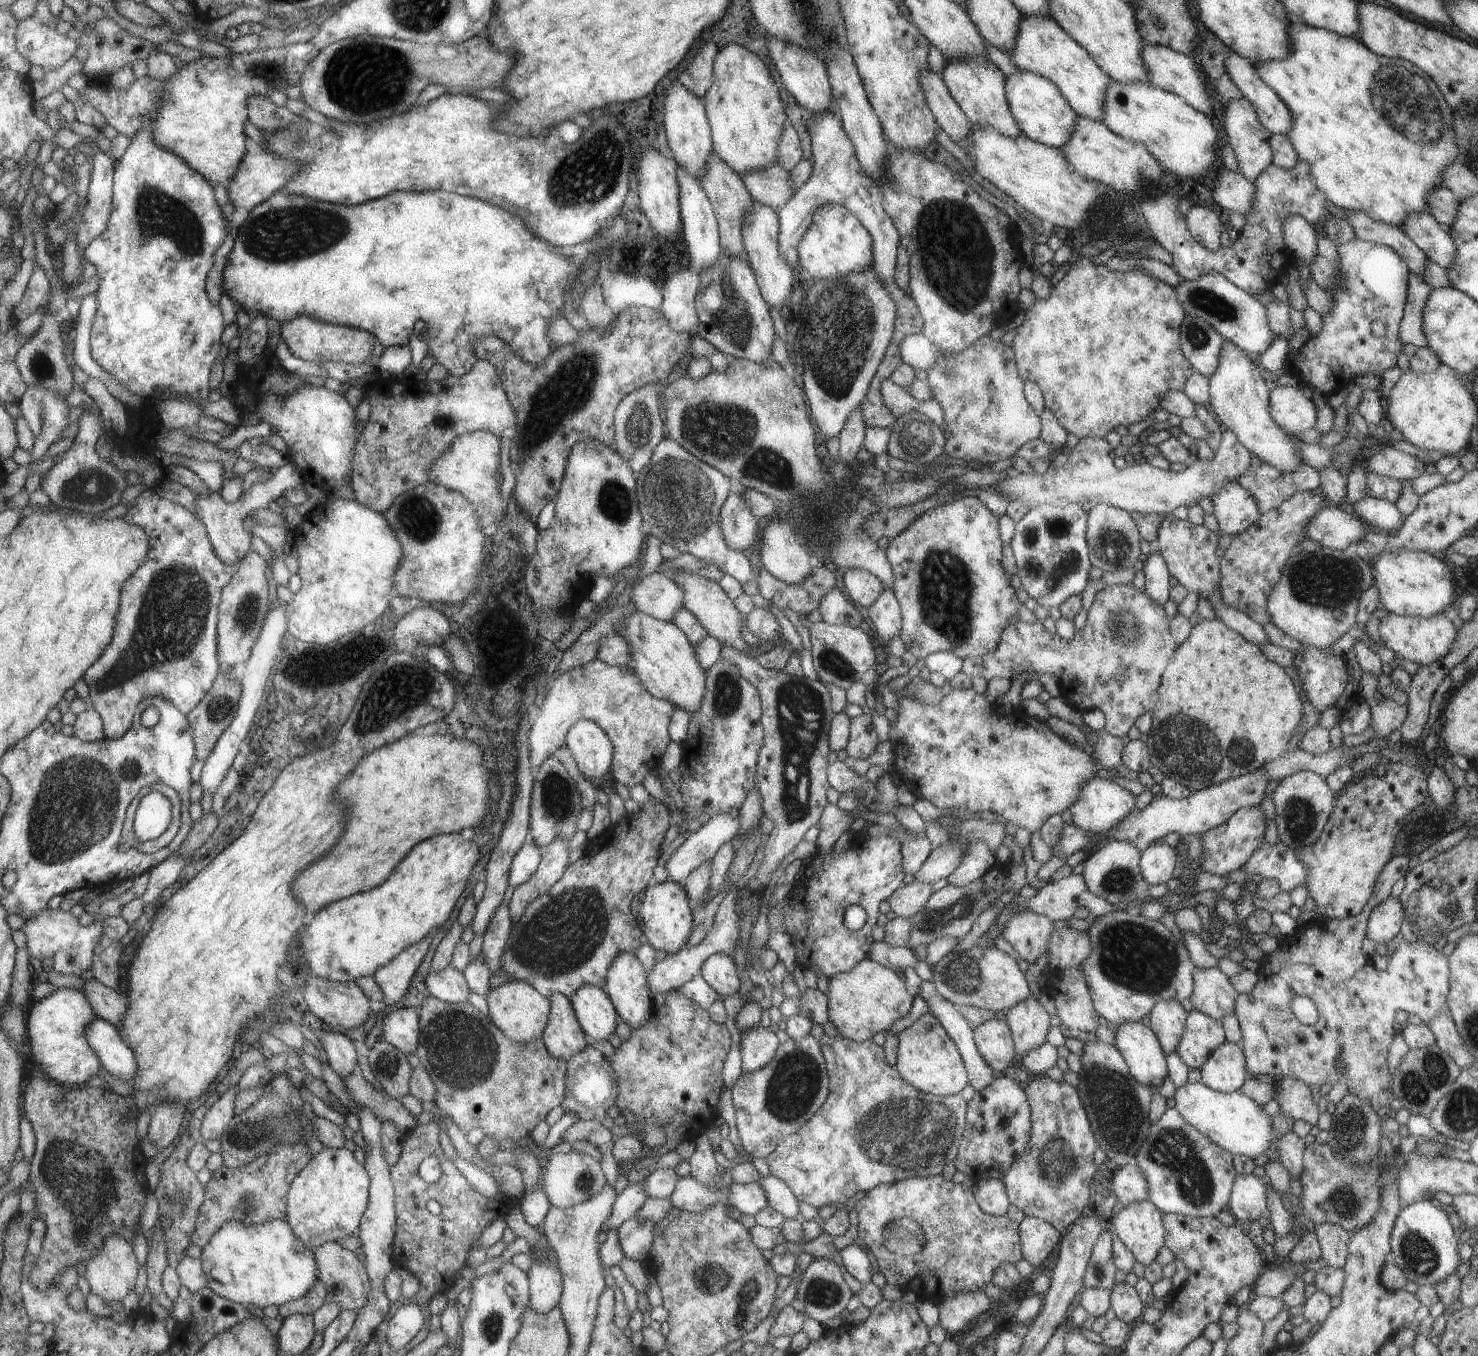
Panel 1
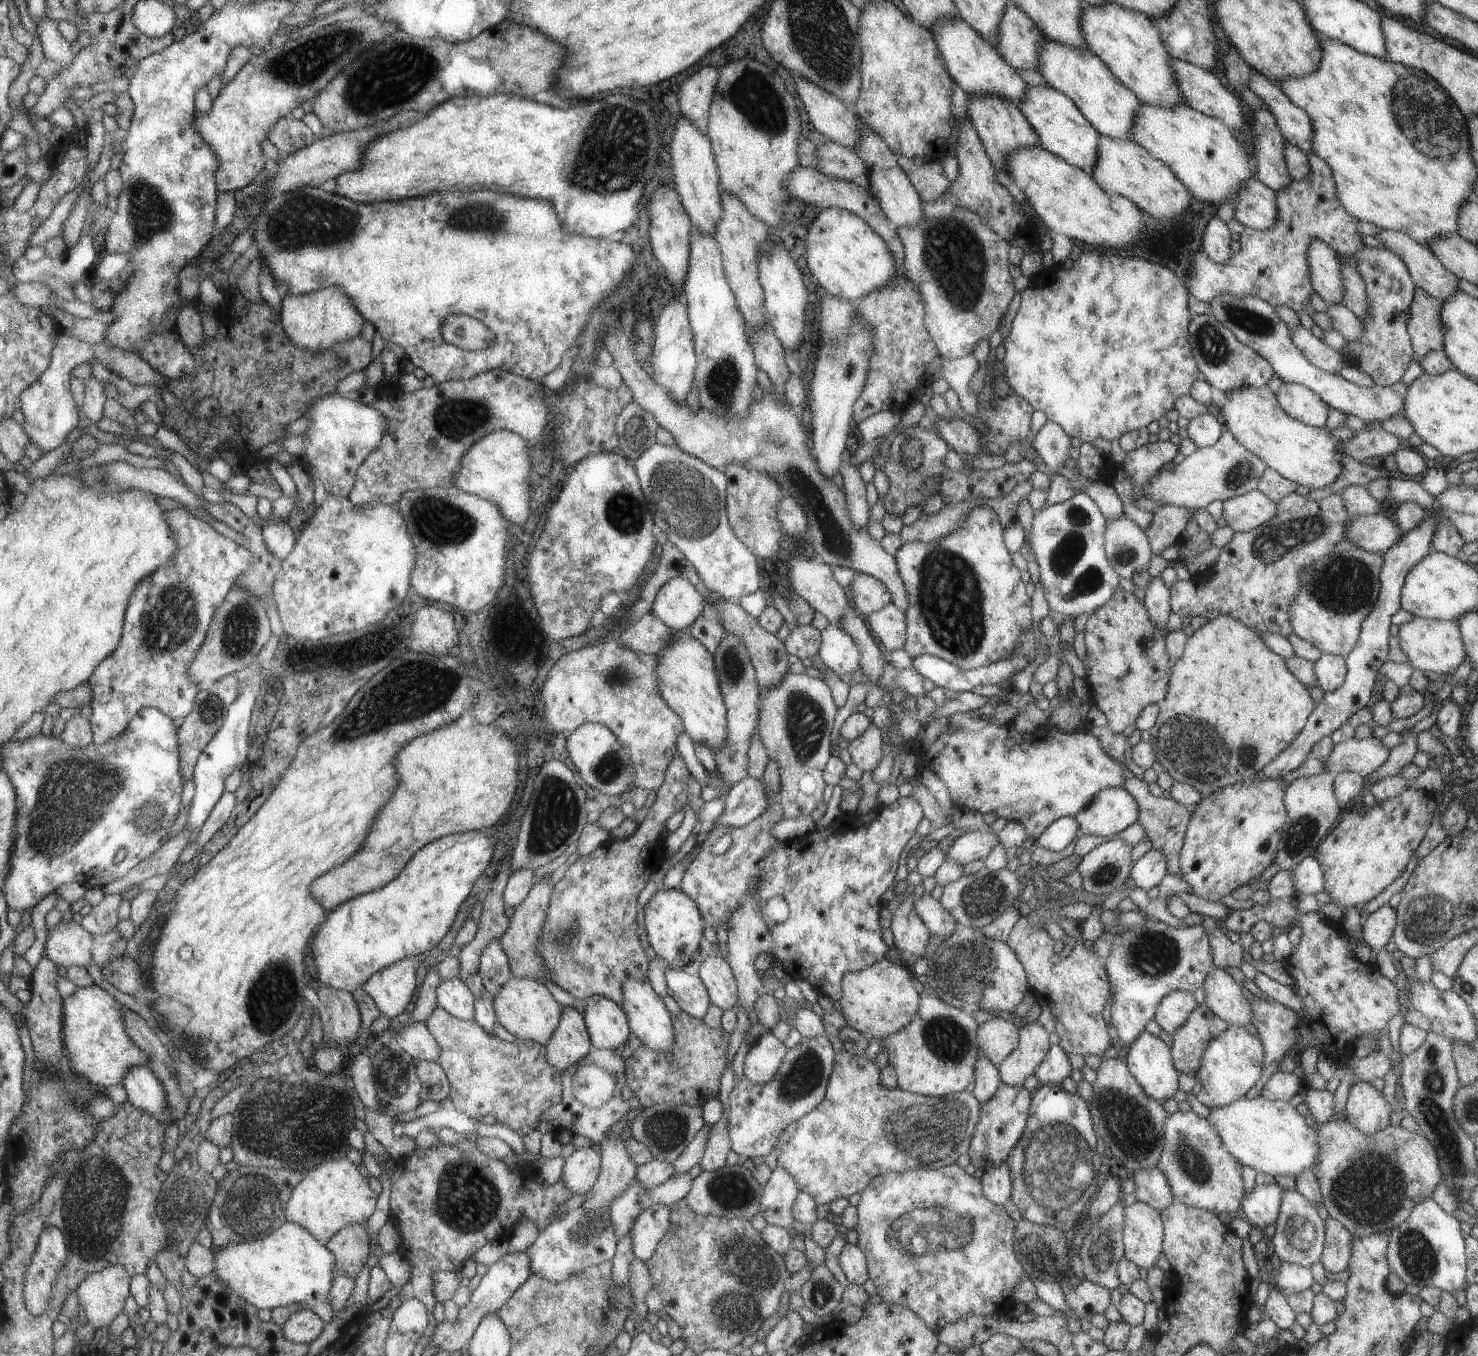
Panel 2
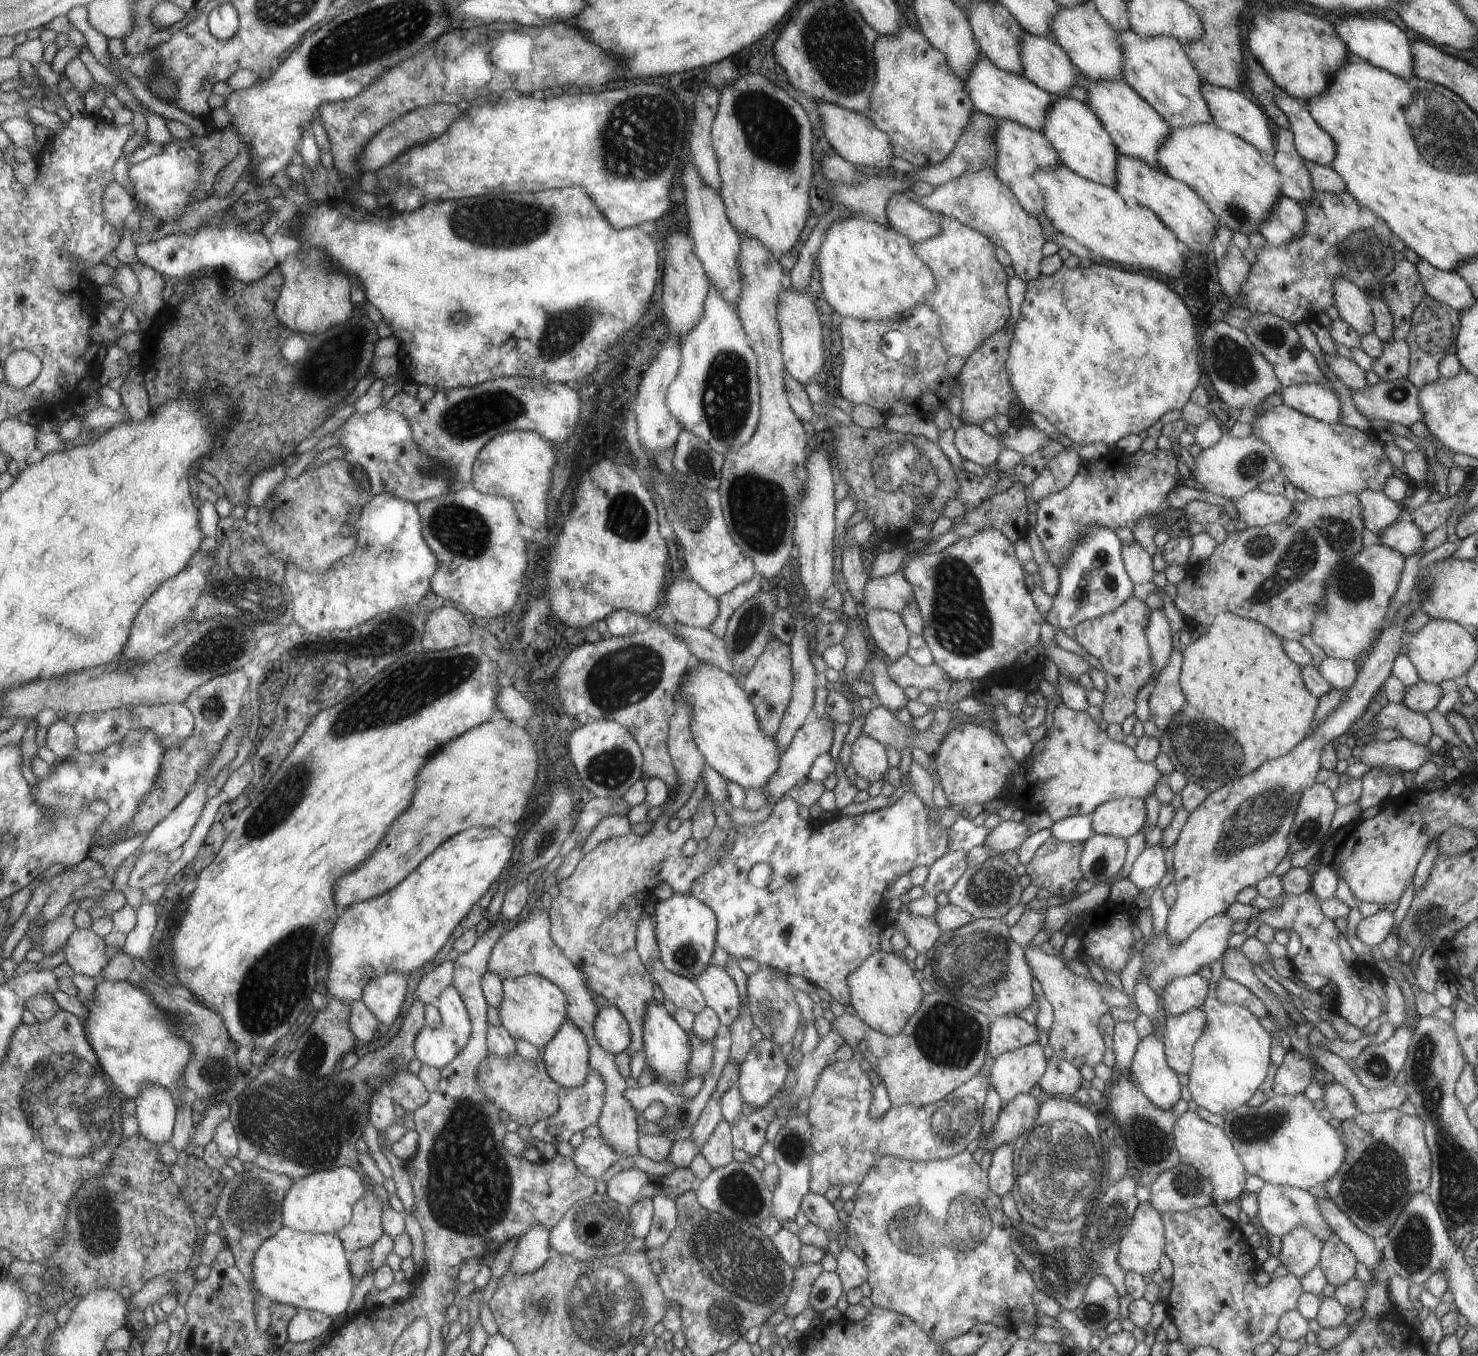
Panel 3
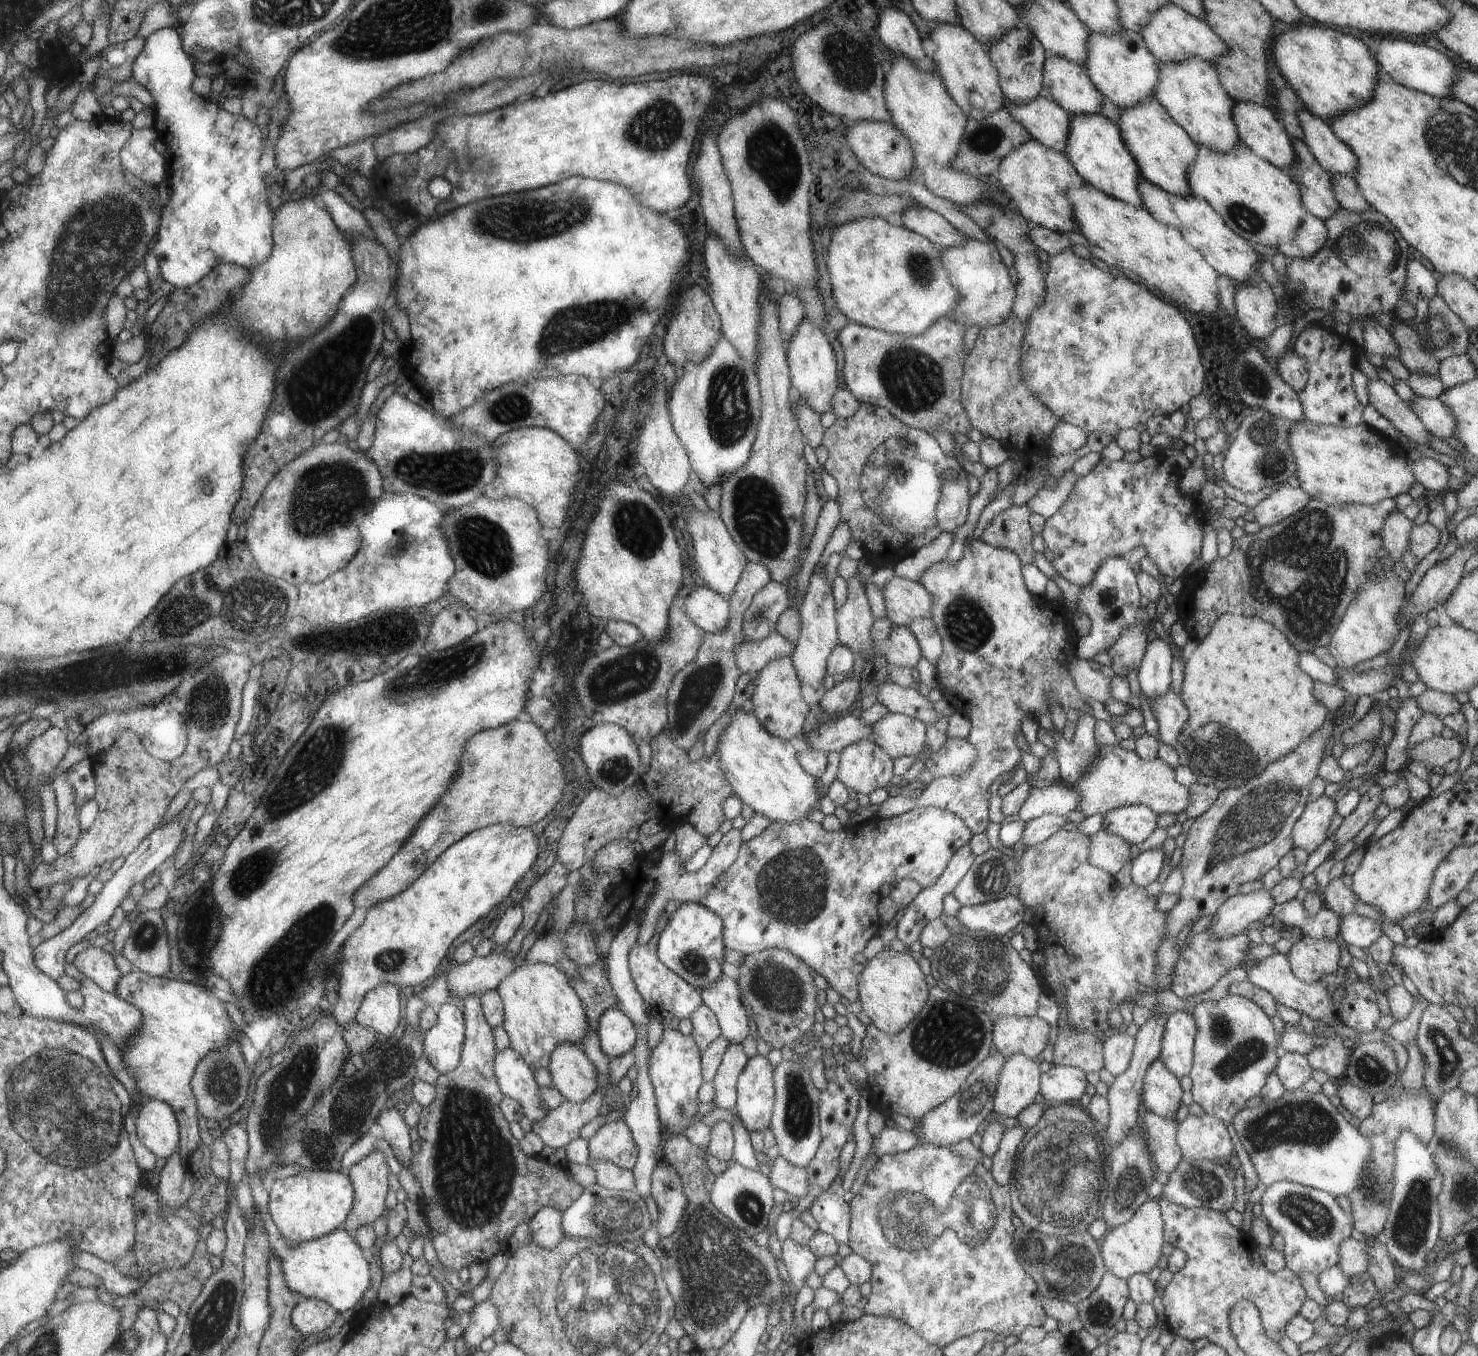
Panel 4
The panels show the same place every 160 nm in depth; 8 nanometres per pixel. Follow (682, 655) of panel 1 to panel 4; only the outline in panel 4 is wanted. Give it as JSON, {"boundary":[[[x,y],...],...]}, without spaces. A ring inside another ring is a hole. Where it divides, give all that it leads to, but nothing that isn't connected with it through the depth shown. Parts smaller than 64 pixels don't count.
{"boundary":[[[743,705],[733,712],[731,722],[717,738],[715,754],[720,757],[719,768],[724,770],[743,806],[767,816],[771,823],[789,824],[805,818],[808,812],[818,808],[819,800],[826,794],[821,792],[821,782],[799,764],[791,741],[767,733],[751,710],[745,712],[745,708]]]}

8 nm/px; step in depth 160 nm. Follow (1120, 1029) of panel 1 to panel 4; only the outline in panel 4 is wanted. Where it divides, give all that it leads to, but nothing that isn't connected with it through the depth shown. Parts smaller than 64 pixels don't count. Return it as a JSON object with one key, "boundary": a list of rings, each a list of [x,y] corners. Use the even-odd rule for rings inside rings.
{"boundary":[[[1157,1058],[1147,1068],[1142,1079],[1140,1104],[1146,1110],[1161,1118],[1173,1119],[1175,1110],[1179,1108],[1181,1098],[1179,1080]]]}

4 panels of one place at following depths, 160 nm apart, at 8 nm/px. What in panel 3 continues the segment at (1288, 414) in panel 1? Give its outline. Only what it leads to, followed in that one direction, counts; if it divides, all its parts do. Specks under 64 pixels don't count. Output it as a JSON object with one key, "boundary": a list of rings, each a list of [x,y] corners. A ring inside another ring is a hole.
{"boundary":[[[1309,382],[1283,387],[1282,405],[1296,409],[1304,416],[1326,424],[1337,424],[1341,402],[1334,390],[1322,382]]]}

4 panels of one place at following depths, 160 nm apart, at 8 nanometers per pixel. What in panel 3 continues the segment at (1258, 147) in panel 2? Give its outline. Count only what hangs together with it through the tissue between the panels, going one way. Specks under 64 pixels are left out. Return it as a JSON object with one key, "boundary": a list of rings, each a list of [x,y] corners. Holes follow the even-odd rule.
{"boundary":[[[1276,128],[1277,144],[1273,154],[1273,164],[1280,174],[1282,194],[1297,202],[1309,202],[1316,193],[1311,189],[1311,178],[1305,170],[1305,160],[1297,152],[1295,138],[1290,129]]]}

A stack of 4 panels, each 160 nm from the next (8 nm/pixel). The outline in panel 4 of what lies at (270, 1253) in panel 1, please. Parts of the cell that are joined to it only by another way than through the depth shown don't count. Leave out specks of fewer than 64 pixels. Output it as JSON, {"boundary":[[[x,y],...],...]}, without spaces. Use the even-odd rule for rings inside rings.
{"boundary":[[[278,1227],[273,1228],[269,1234],[273,1252],[281,1260],[285,1268],[285,1278],[293,1292],[299,1292],[306,1298],[327,1300],[338,1312],[355,1310],[357,1302],[362,1300],[363,1294],[370,1288],[371,1280],[370,1253],[361,1248],[356,1236],[339,1228],[317,1240],[291,1246]]]}

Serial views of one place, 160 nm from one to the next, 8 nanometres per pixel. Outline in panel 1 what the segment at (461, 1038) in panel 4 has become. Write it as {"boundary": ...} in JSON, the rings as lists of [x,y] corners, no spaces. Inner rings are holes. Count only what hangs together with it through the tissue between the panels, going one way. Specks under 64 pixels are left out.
{"boundary":[[[447,966],[445,970],[441,972],[433,972],[426,981],[428,984],[428,991],[432,997],[439,998],[441,1001],[445,1001],[451,1004],[467,1004],[467,996],[469,992],[472,992],[469,982],[467,981],[466,975],[461,970],[455,968],[455,966]],[[403,1008],[388,1014],[384,1020],[381,1040],[385,1040],[399,1050],[415,1054],[421,1046],[421,1022],[419,1009]]]}

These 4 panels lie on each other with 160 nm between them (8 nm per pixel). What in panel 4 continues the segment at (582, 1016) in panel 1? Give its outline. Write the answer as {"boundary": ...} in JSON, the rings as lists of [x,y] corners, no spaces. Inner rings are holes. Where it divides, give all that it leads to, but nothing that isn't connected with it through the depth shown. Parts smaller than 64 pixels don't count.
{"boundary":[[[611,1008],[601,1016],[597,1036],[601,1040],[603,1054],[607,1054],[613,1060],[634,1049],[638,1030],[624,1011]]]}

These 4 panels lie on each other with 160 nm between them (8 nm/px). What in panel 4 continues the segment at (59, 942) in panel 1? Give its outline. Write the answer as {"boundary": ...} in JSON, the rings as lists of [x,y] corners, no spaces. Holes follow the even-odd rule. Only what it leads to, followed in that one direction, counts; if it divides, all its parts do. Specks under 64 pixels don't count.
{"boundary":[[[102,942],[83,950],[72,964],[86,978],[95,980],[106,992],[117,992],[123,975],[115,964],[115,958],[103,948]]]}

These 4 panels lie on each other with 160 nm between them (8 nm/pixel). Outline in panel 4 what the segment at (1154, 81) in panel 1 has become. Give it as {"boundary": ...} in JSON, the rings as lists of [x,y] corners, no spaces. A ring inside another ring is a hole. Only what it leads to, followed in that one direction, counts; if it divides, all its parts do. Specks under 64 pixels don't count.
{"boundary":[[[1236,102],[1232,110],[1237,133],[1241,143],[1252,150],[1257,157],[1276,165],[1279,169],[1289,169],[1298,162],[1296,148],[1291,138],[1279,128],[1279,122],[1266,107]]]}

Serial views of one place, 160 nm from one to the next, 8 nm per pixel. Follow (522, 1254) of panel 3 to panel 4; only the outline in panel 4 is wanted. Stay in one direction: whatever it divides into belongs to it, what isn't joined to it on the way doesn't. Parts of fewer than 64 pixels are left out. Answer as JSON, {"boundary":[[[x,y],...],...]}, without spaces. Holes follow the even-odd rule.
{"boundary":[[[545,1206],[529,1223],[532,1240],[545,1248],[555,1248],[565,1237],[563,1232],[563,1210],[557,1206]]]}

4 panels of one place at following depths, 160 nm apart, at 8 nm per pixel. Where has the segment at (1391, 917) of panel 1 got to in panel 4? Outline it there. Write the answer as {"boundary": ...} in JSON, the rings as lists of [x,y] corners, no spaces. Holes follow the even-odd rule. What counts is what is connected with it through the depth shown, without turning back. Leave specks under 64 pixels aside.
{"boundary":[[[1355,913],[1346,915],[1340,921],[1336,921],[1338,933],[1351,948],[1368,948],[1375,940],[1380,939],[1382,929],[1377,922],[1369,918],[1357,916]]]}

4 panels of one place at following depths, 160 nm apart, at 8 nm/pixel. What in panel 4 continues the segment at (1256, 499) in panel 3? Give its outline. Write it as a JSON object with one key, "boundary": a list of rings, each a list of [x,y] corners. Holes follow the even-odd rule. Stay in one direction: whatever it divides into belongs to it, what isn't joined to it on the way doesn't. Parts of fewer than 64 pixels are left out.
{"boundary":[[[1287,484],[1273,488],[1253,509],[1254,521],[1260,527],[1267,527],[1295,514],[1303,509],[1311,496],[1299,486],[1293,488]]]}

